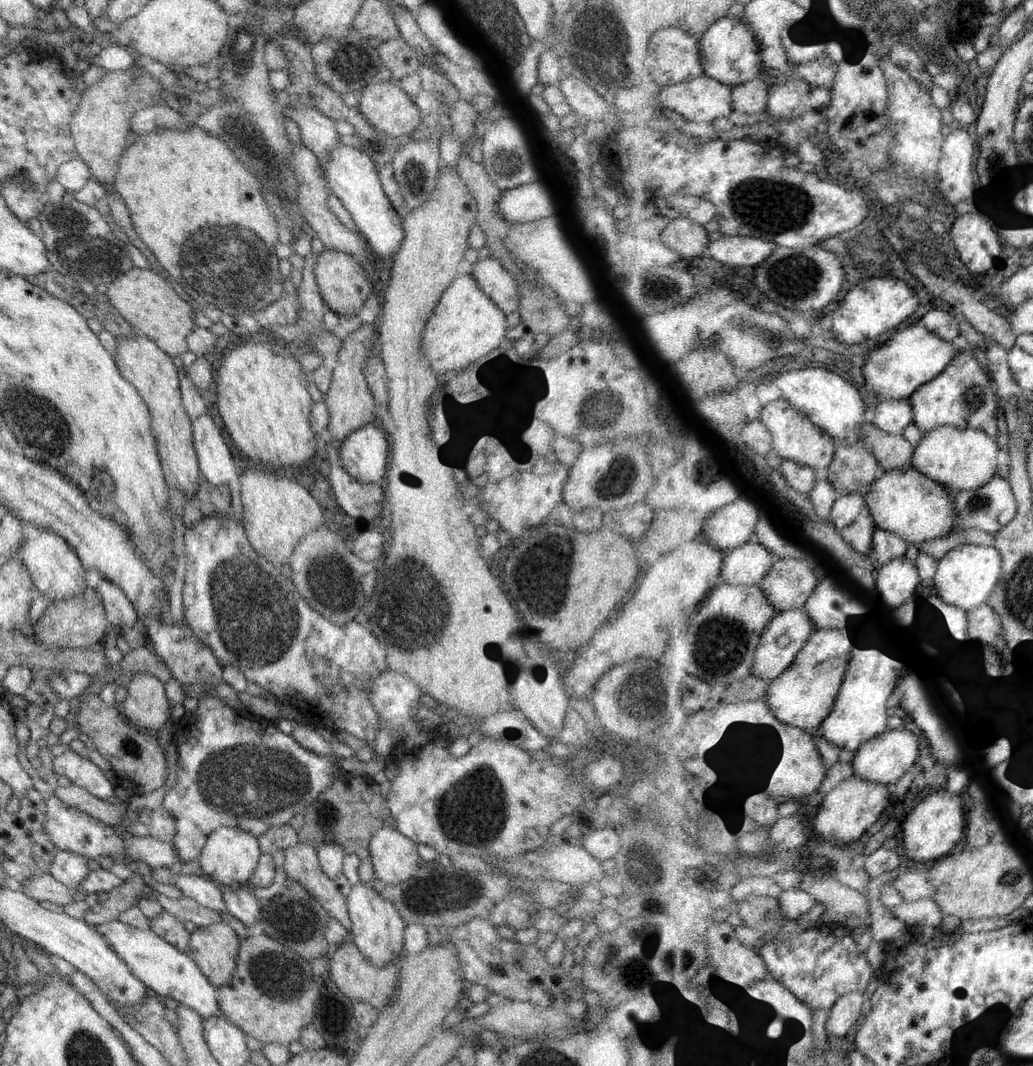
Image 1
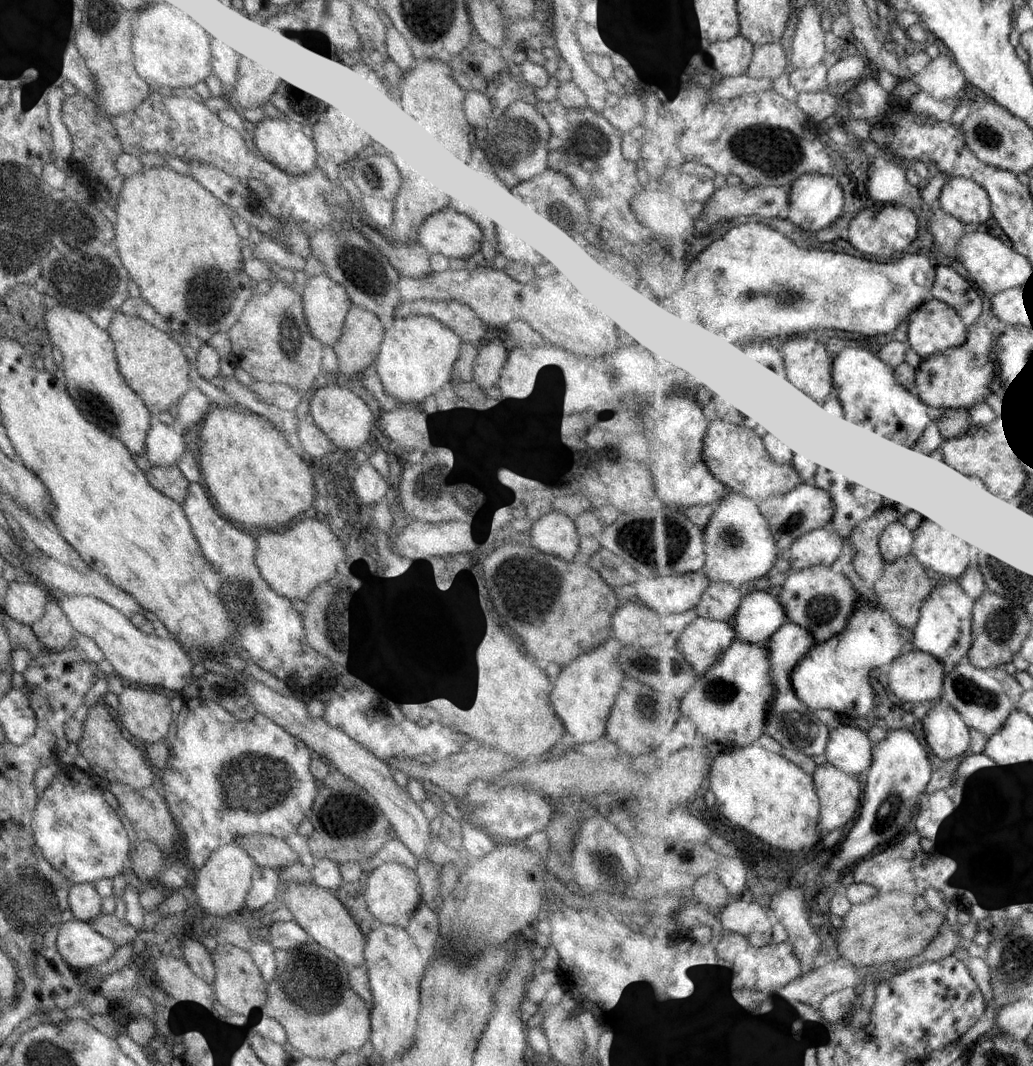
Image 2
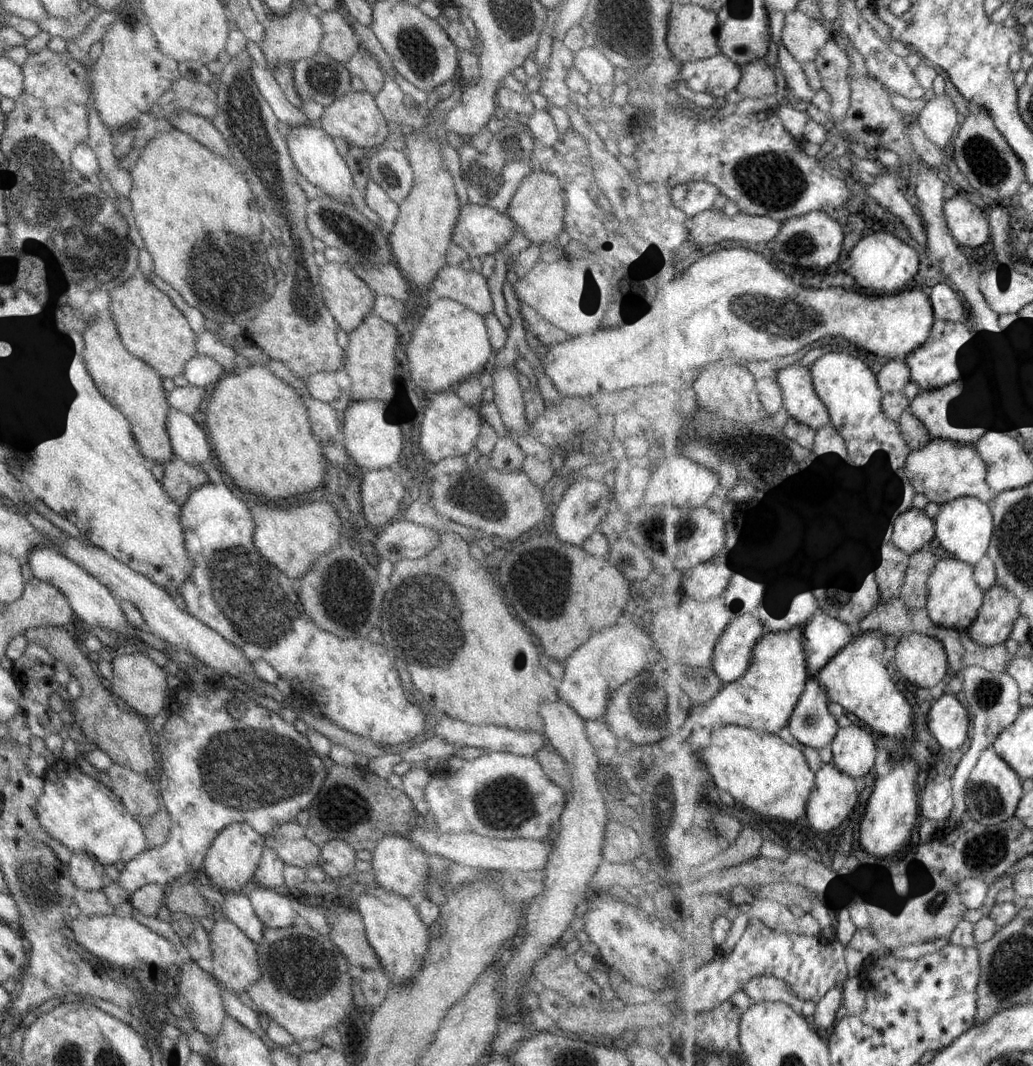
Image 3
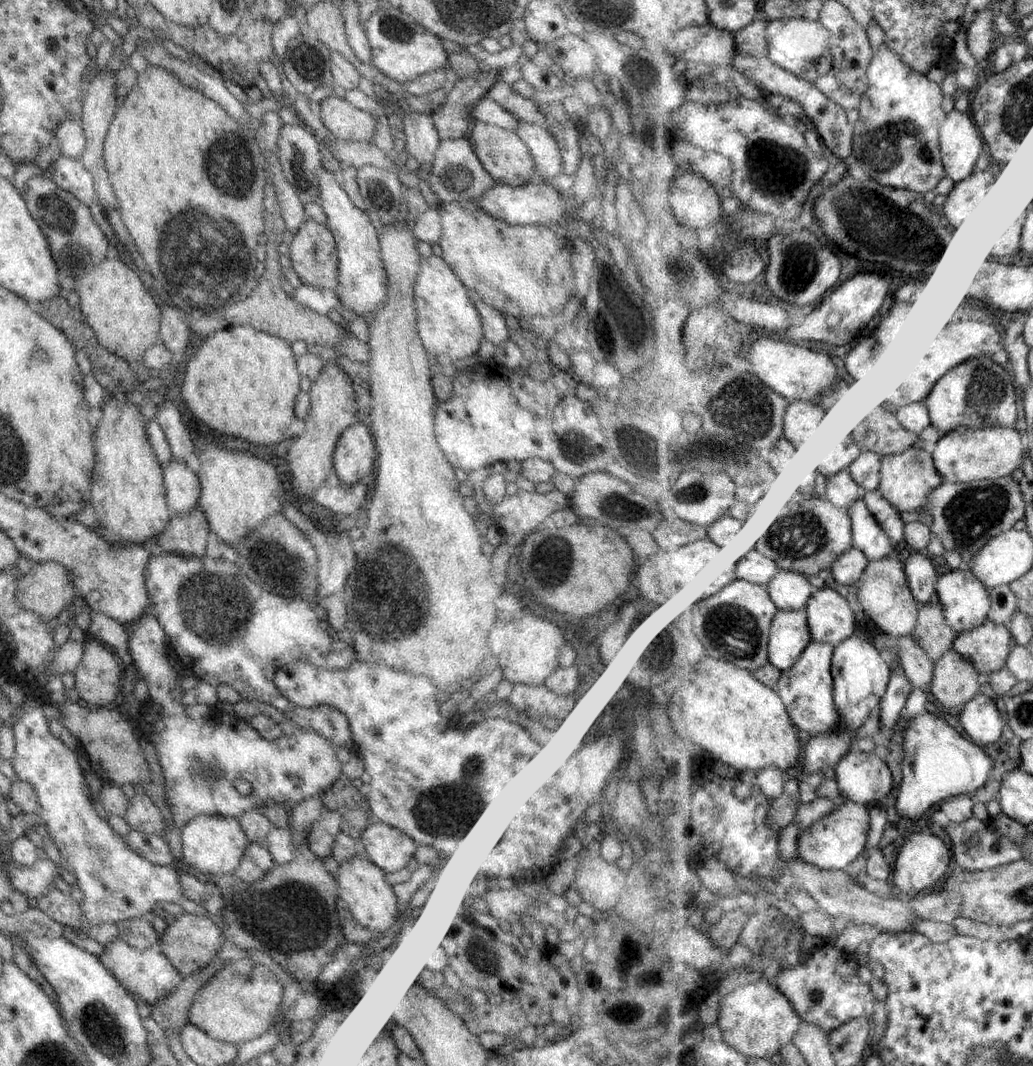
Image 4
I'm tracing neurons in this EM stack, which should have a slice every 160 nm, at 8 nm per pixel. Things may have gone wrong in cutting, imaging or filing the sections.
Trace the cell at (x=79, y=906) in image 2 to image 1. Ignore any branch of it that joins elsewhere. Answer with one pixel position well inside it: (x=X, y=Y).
(x=68, y=867)

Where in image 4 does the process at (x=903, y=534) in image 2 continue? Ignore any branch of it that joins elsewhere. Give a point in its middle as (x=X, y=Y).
(x=922, y=577)

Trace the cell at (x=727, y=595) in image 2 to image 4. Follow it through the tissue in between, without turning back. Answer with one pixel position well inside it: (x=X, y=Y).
(x=791, y=591)

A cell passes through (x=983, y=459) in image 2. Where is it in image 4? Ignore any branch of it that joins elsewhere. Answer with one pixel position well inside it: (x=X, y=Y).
(x=907, y=480)

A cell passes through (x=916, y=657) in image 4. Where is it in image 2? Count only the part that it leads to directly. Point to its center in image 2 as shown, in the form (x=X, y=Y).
(x=869, y=561)

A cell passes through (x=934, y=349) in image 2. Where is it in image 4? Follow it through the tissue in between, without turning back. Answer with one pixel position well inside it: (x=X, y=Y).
(x=977, y=394)

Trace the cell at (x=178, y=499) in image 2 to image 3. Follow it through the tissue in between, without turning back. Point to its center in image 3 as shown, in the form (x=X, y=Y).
(x=180, y=479)

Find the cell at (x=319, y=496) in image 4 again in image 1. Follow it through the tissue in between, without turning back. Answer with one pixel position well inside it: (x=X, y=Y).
(x=362, y=503)

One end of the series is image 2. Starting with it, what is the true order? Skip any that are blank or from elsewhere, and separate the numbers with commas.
2, 3, 1, 4

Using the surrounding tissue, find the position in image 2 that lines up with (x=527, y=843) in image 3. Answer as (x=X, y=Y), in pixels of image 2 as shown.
(x=511, y=855)

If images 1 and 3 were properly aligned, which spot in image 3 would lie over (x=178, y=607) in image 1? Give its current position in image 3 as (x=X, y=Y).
(x=161, y=589)

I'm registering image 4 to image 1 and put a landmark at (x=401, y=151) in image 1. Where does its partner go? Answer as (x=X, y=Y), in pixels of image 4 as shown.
(x=355, y=152)

